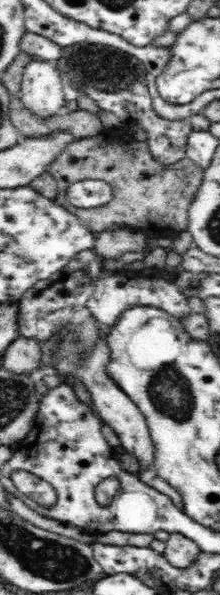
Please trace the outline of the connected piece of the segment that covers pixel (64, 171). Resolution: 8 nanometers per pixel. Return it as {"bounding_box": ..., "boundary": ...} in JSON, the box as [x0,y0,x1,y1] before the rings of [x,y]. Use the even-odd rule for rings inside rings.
{"bounding_box":[46,124,203,235],"boundary":[[[120,124],[115,127],[103,127],[98,135],[90,138],[75,139],[72,145],[57,159],[51,161],[46,172],[50,173],[57,182],[58,191],[54,200],[62,205],[73,215],[77,216],[81,223],[89,228],[92,232],[102,232],[109,230],[111,225],[115,223],[129,223],[131,227],[139,227],[145,229],[145,233],[153,235],[157,231],[185,231],[188,229],[188,207],[195,199],[197,192],[200,191],[201,182],[203,181],[203,171],[197,167],[188,157],[179,161],[173,161],[169,165],[168,162],[159,162],[152,153],[152,147],[146,142],[137,141],[130,133],[128,126]],[[115,129],[115,137],[108,137],[105,131]],[[85,179],[100,179],[111,186],[112,202],[100,205],[99,207],[81,208],[73,206],[67,200],[67,187],[77,181],[85,181]]]}

